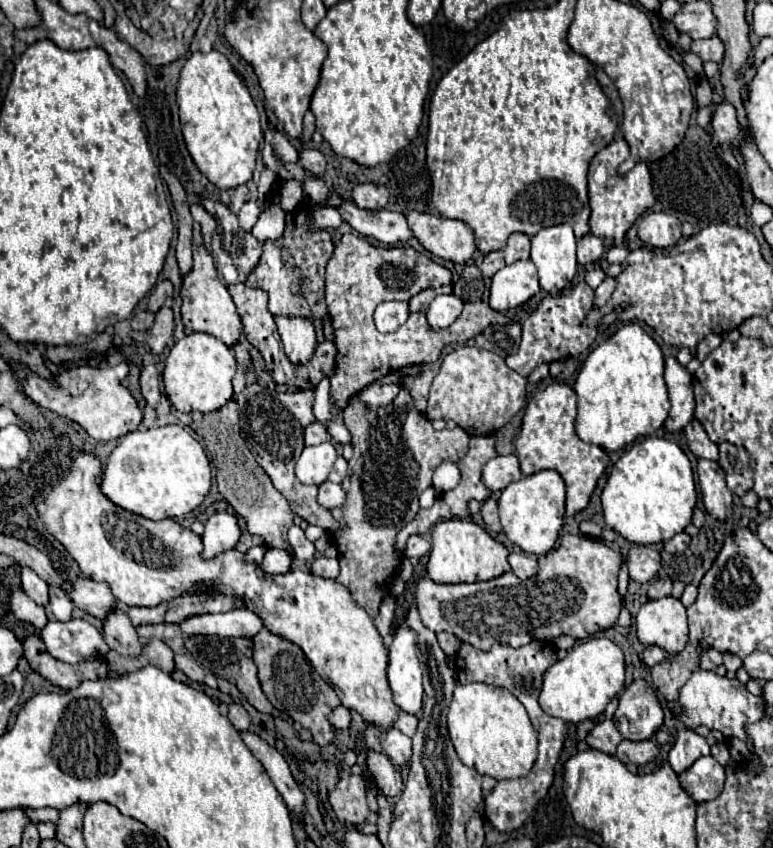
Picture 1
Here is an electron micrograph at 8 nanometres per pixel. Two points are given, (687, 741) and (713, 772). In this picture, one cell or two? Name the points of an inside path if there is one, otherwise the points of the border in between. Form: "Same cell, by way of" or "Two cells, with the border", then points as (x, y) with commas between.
Two cells, with the border (679, 775), (686, 772), (698, 758), (711, 755)

